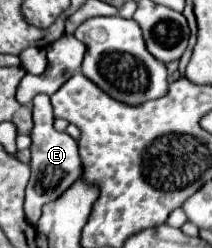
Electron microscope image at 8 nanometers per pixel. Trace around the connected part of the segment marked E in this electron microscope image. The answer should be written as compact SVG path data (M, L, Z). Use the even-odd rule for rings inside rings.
M39 94L33 98L33 130L31 130L31 178L25 190L25 216L35 226L41 208L47 202L59 198L71 184L83 174L81 158L79 158L79 144L67 132L57 132L53 128L53 108L49 96Z

